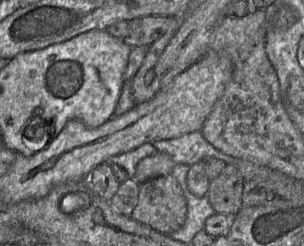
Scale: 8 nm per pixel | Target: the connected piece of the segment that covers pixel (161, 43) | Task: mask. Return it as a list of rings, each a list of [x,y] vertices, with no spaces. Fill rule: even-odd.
[[[177,29],[168,30],[163,36],[148,47],[146,58],[131,81],[131,91],[136,105],[151,100],[160,91],[160,81],[155,68]]]

